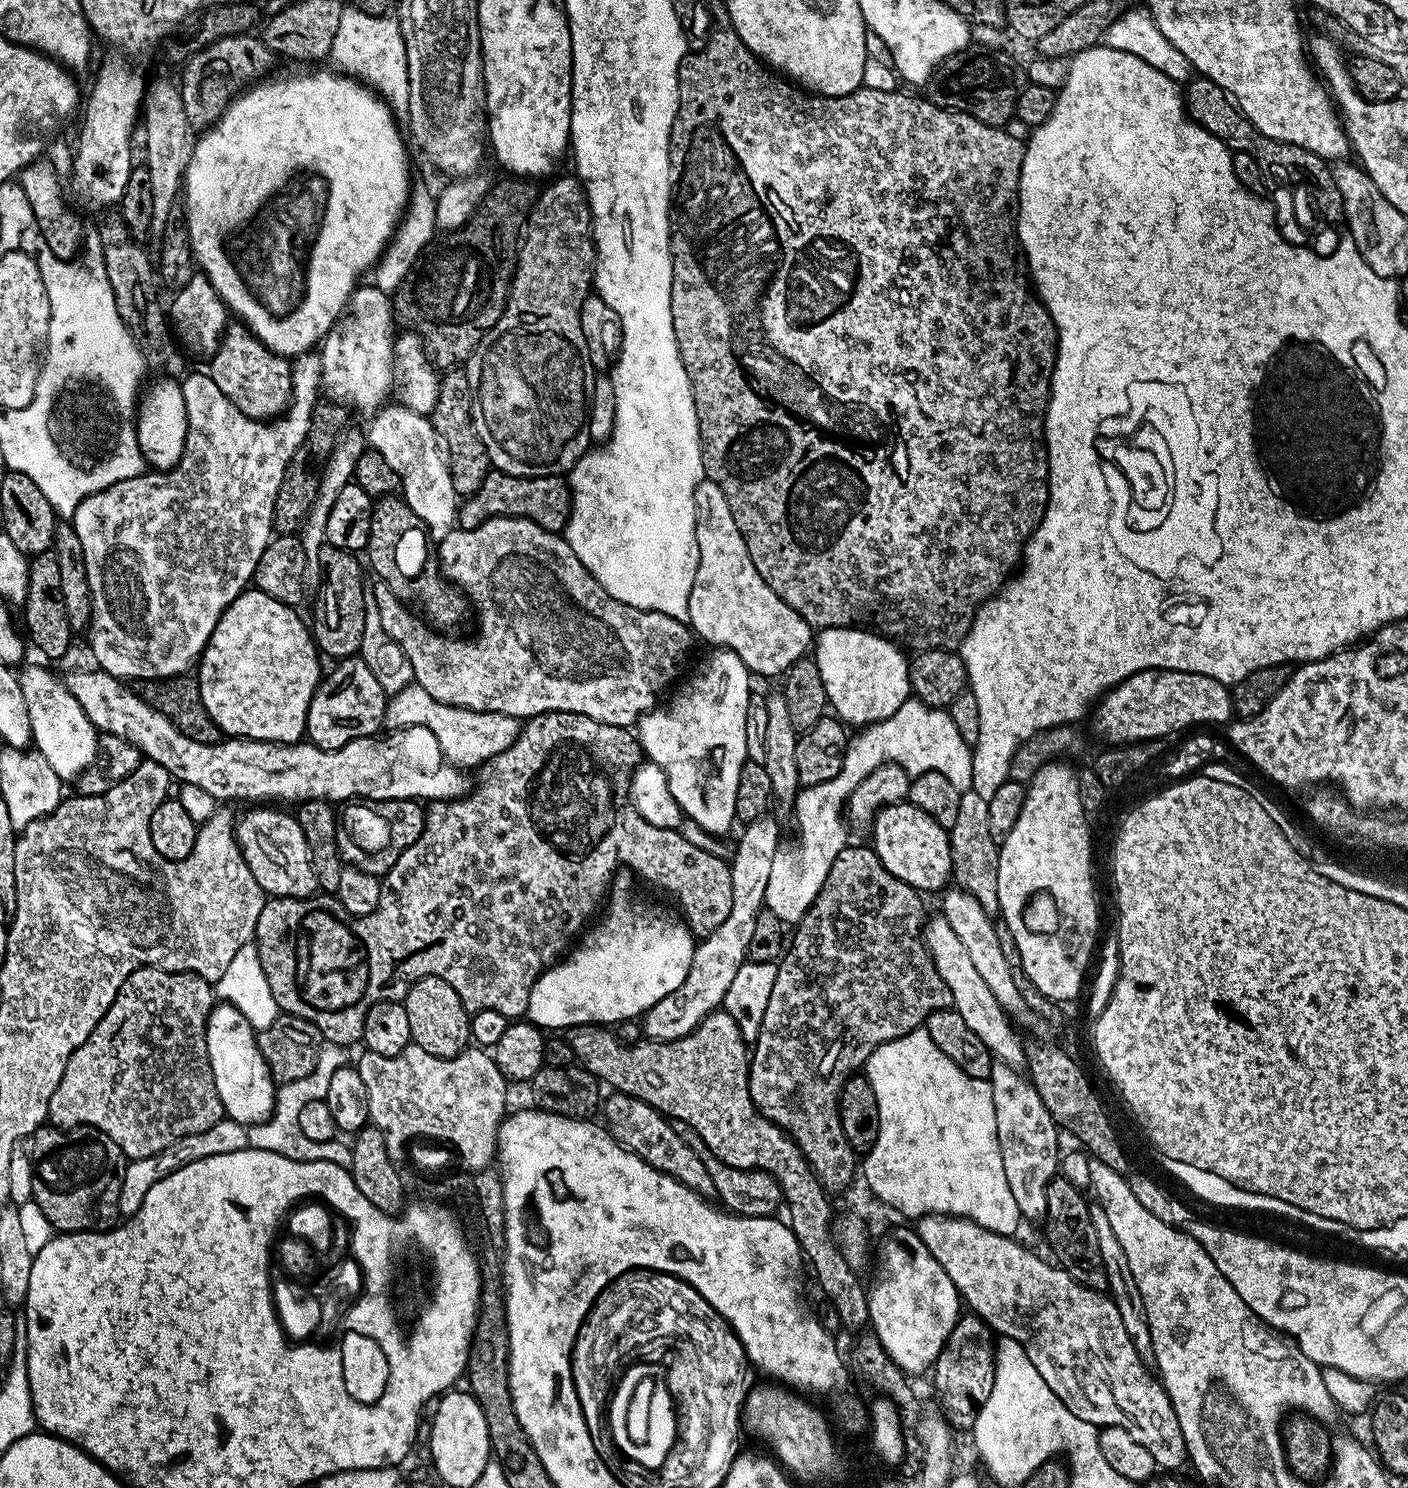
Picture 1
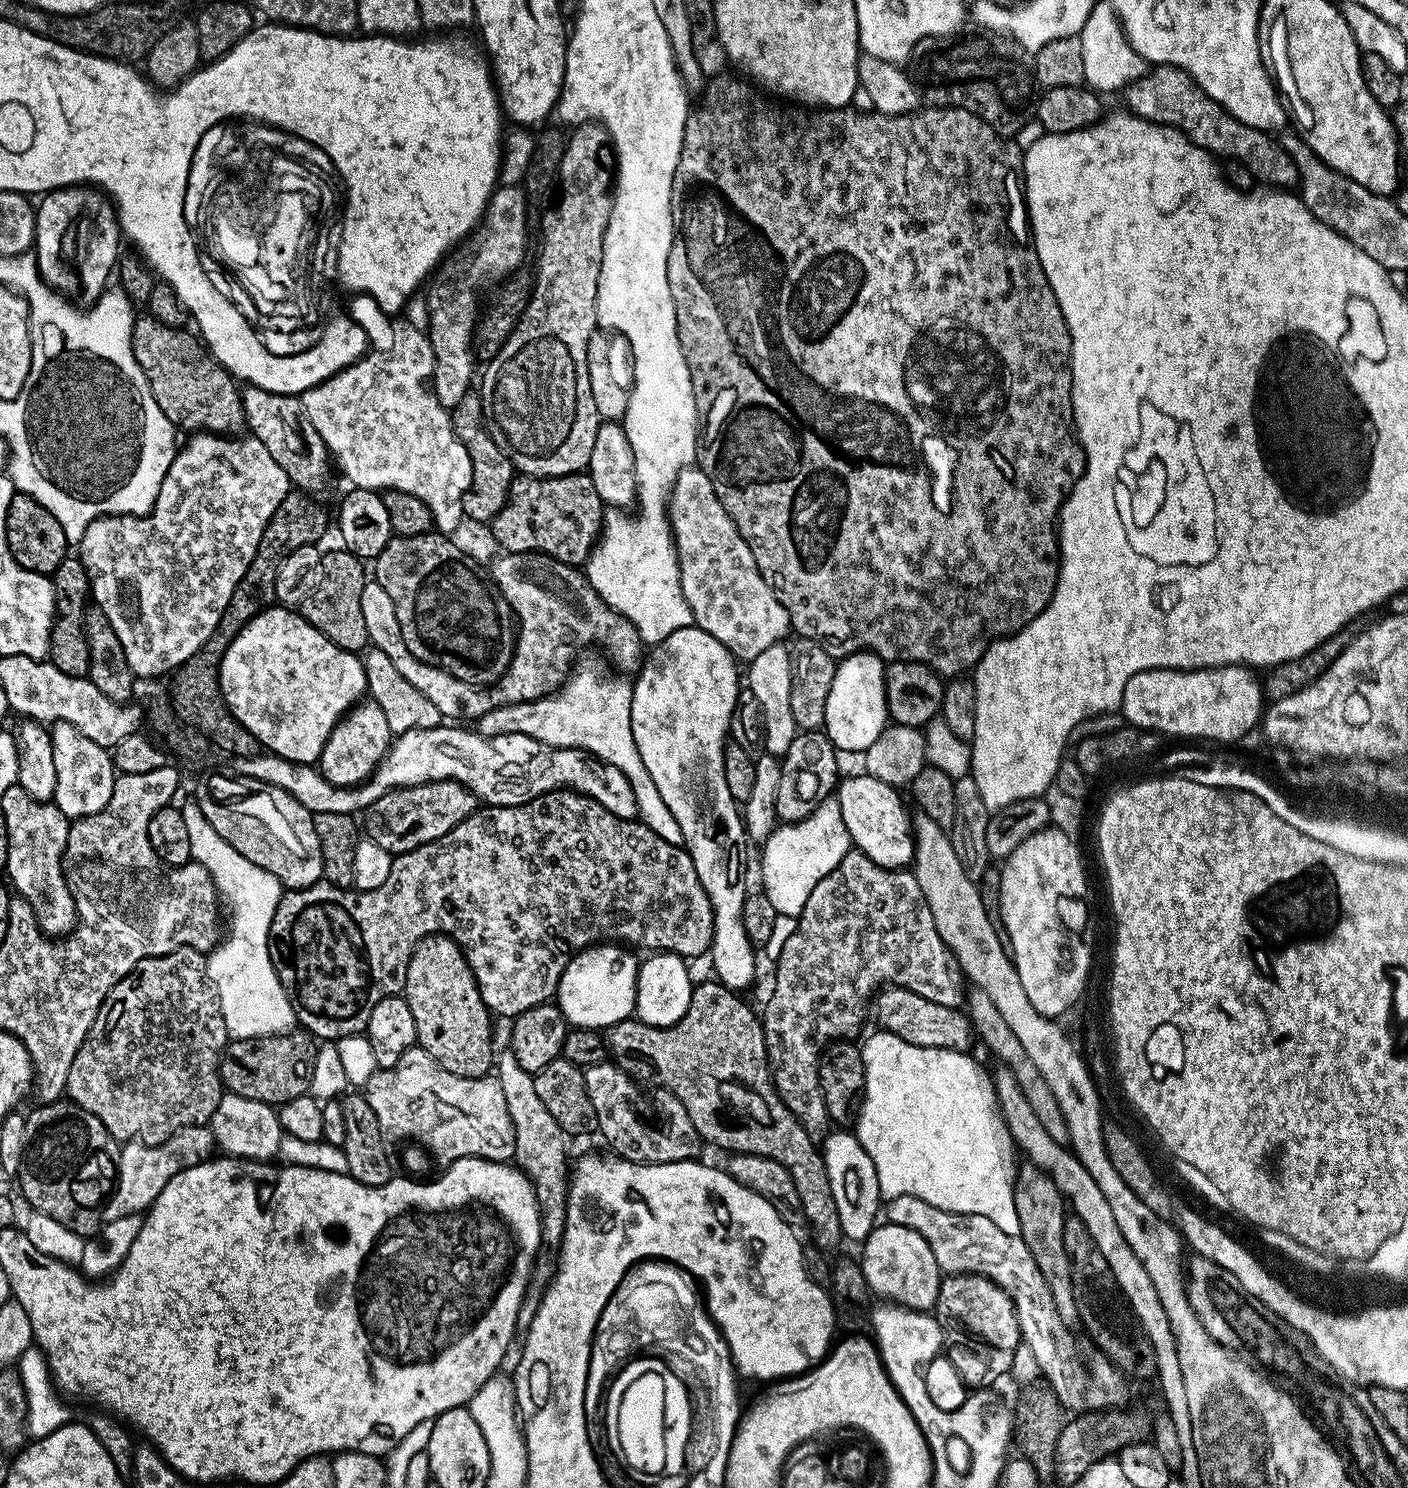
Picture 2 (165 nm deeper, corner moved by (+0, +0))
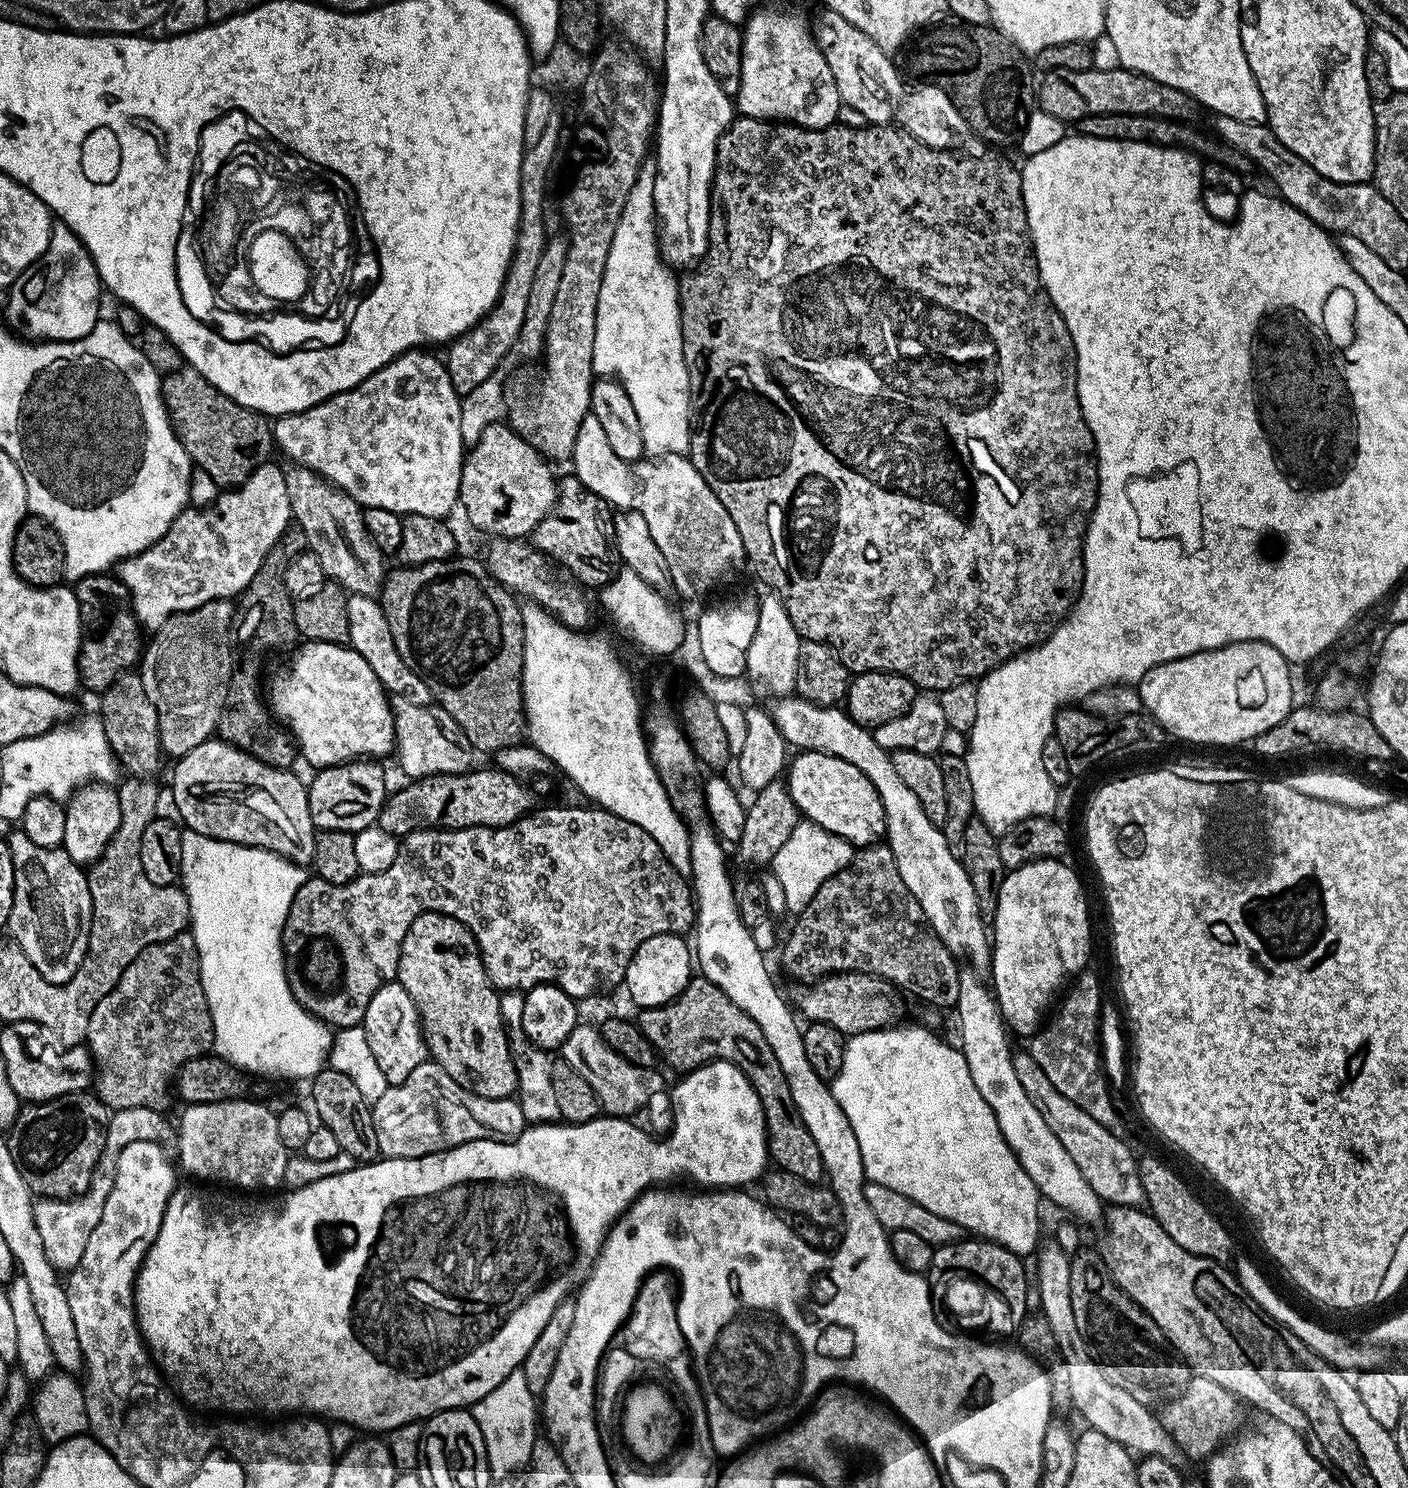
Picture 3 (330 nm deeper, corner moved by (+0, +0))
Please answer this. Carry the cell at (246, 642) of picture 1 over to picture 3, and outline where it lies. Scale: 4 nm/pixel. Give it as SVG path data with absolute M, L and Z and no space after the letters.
M317 640L301 643L296 650L276 692L267 693L266 700L273 717L291 732L302 760L319 770L361 758L391 757L396 740L390 696L380 685L380 679L376 677L374 670L370 670L366 658L362 658L362 654L358 654L350 646Z

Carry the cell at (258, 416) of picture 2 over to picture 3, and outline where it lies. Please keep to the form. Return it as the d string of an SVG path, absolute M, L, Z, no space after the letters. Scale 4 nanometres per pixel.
M299 466L289 469L284 472L286 494L290 498L295 527L306 534L307 551L314 553L318 562L322 562L325 577L341 584L345 592L353 596L375 597L384 584L386 556L378 550L366 530L361 505L342 489L328 483L319 472Z

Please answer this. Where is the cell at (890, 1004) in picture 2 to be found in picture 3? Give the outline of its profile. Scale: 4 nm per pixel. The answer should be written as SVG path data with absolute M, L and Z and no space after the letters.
M834 972L807 986L800 986L794 999L794 1008L805 1021L829 1023L847 1038L879 1028L893 1027L899 1021L896 1019L904 1012L899 995L901 993L897 985L873 973Z

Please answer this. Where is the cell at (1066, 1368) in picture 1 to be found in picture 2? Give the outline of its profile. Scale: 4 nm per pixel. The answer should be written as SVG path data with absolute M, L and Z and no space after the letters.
M902 1194L902 1198L887 1201L883 1205L882 1216L887 1223L906 1226L922 1234L930 1250L934 1250L934 1262L938 1262L941 1273L975 1272L1006 1290L1018 1314L1020 1339L1023 1344L1030 1346L1038 1361L1041 1377L1065 1409L1076 1414L1083 1411L1099 1412L1127 1401L1124 1399L1128 1396L1129 1381L1107 1356L1096 1354L1088 1364L1088 1373L1084 1373L1079 1358L1072 1353L1069 1325L1058 1314L1050 1286L1046 1286L1046 1278L1042 1278L1042 1270L1038 1270L1038 1262L1034 1262L1034 1254L1030 1254L1021 1236L1005 1234L982 1214L938 1210L938 1206L930 1206L930 1202L922 1202L922 1198L914 1198L910 1194Z

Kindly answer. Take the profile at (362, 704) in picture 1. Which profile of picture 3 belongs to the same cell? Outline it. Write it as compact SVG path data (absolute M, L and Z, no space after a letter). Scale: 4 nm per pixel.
M361 758L335 764L333 768L319 769L312 784L310 780L307 785L313 825L320 830L342 830L353 834L373 827L379 821L386 799L384 768L380 764L383 763L372 758Z

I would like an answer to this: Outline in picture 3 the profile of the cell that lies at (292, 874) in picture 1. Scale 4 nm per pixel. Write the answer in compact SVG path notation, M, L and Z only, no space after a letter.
M219 738L194 746L175 764L172 804L187 831L261 848L301 866L312 864L317 829L310 818L305 781L300 781L295 771L266 766Z

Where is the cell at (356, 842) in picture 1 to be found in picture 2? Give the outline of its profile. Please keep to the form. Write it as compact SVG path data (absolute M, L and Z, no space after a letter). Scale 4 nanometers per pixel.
M431 780L382 794L363 813L362 828L368 831L367 839L378 842L382 850L399 854L442 838L477 808L476 795L457 780Z

